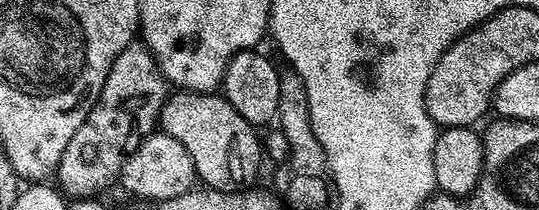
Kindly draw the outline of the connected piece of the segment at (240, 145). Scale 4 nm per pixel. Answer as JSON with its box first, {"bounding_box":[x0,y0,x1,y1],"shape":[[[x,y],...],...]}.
{"bounding_box":[159,91,262,193],"shape":[[[176,91],[165,100],[160,112],[159,128],[166,135],[178,139],[182,147],[186,147],[186,152],[196,168],[196,176],[207,188],[217,189],[219,193],[234,193],[244,191],[256,177],[256,172],[260,169],[260,159],[262,161],[262,141],[256,138],[257,130],[219,92],[194,93],[191,91]]]}

